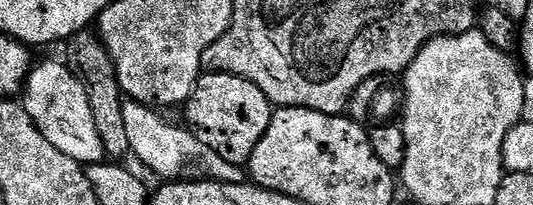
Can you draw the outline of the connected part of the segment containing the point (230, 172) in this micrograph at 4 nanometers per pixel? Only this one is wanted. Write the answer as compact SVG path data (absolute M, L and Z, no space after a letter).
M129 99L124 102L123 120L124 129L127 131L128 142L130 144L130 154L137 156L157 179L177 179L182 176L181 168L184 167L185 161L197 161L197 165L202 169L206 178L215 181L230 181L239 183L245 181L247 177L246 170L240 165L232 165L227 159L223 159L211 147L199 143L195 135L189 132L188 128L180 127L176 129L173 125L161 121L161 117L156 108L141 105L138 101Z

